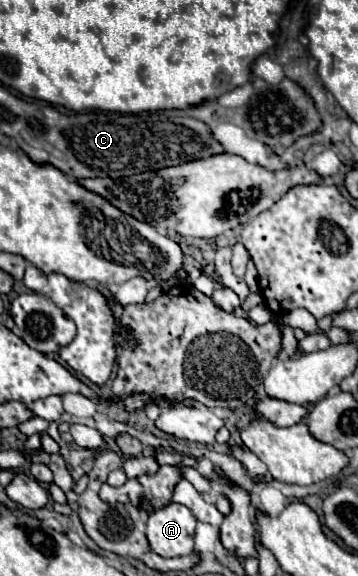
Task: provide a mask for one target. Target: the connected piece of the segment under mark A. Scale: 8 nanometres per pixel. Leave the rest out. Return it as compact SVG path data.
M170 503L154 511L146 521L146 537L160 557L182 557L194 553L196 517L184 505Z

